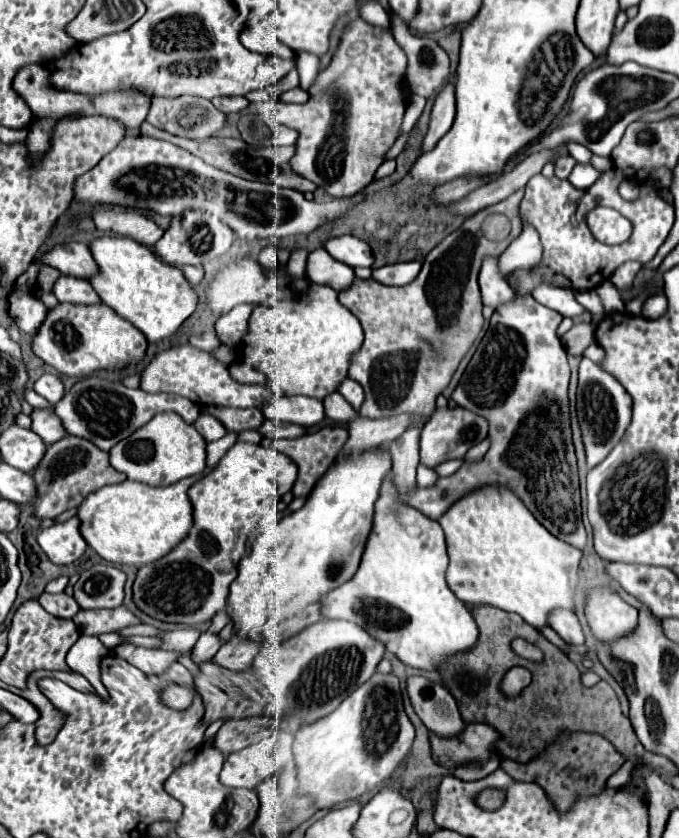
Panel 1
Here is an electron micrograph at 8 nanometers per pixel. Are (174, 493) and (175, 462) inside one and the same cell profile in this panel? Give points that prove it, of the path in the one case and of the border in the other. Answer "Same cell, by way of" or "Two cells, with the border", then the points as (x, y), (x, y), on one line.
Two cells, with the border (127, 479), (159, 487), (174, 484), (183, 478), (200, 475), (207, 468), (208, 443)

